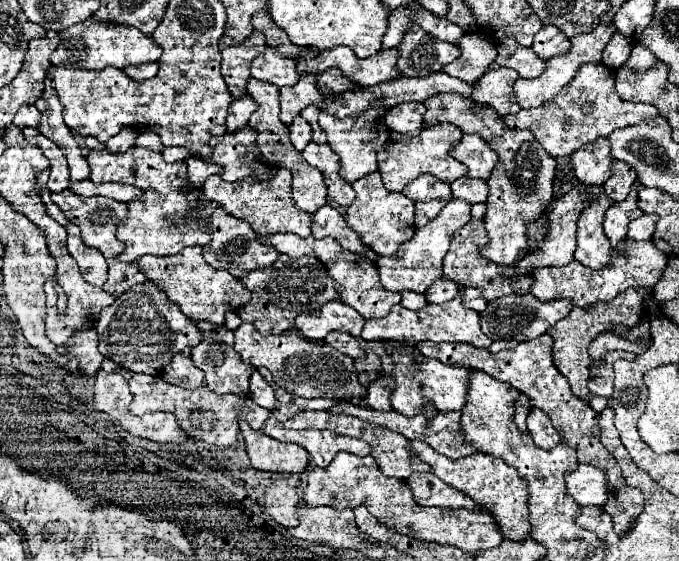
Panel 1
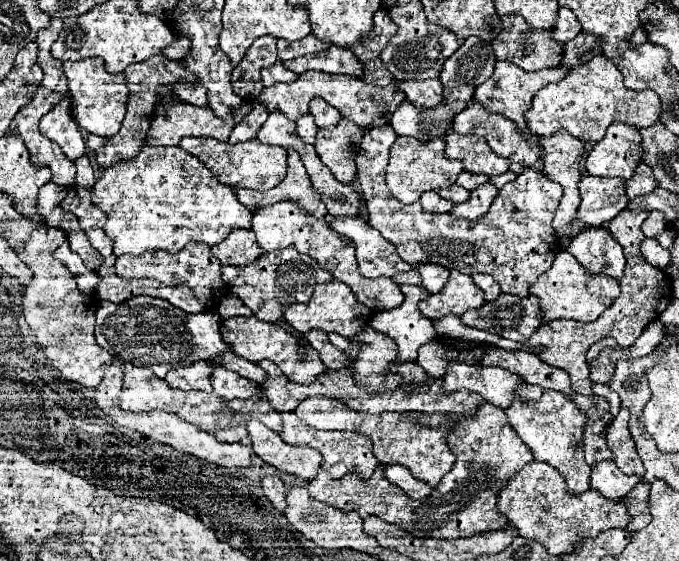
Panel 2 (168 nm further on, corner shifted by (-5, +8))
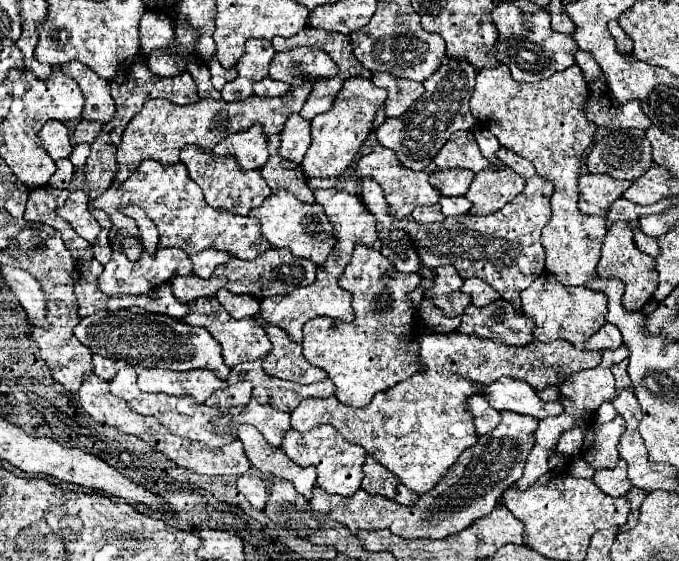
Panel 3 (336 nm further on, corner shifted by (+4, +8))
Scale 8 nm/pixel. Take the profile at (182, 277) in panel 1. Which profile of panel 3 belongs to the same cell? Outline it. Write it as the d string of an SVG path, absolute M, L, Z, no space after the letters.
M158 248L156 256L148 256L146 252L136 264L130 264L130 260L122 252L112 252L110 262L104 266L104 272L98 276L98 288L106 296L114 294L144 294L152 286L160 286L162 282L170 280L172 276L188 276L192 274L192 262L188 254L184 254L180 248Z

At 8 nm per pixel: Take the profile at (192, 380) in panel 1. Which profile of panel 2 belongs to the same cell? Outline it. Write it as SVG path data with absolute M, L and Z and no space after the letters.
M199 360L189 366L179 366L167 372L165 380L173 388L181 390L205 390L211 392L211 368L207 362Z

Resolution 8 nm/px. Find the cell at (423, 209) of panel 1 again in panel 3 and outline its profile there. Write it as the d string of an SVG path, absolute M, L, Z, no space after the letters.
M436 204L436 206L420 206L420 208L414 208L412 218L418 224L428 224L428 222L442 222L444 220L444 214L440 212L440 204Z

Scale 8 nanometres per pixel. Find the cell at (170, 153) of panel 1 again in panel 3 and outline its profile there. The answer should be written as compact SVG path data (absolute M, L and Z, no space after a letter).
M194 146L184 148L180 152L180 160L186 164L188 176L202 188L206 202L220 212L232 212L238 216L248 216L248 212L252 208L258 208L272 192L268 188L266 180L262 180L260 170L240 172L240 168L236 168L236 160L216 160L212 154L200 152Z

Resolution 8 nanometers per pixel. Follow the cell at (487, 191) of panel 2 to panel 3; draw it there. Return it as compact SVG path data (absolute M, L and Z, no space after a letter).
M508 166L498 170L480 170L480 174L474 176L474 182L466 196L472 202L470 214L494 214L522 190L524 176L516 174Z

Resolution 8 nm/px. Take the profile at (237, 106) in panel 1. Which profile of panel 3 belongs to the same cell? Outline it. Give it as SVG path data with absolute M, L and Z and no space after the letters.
M252 126L248 132L226 136L212 150L212 154L220 158L236 158L242 172L262 168L262 164L268 160L266 138L260 134L260 126Z

